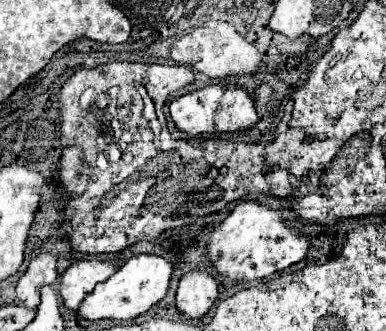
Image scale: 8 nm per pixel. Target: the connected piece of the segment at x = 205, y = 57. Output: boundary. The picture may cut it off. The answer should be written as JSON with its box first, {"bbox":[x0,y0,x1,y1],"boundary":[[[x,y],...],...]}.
{"bbox":[171,20,261,80],"boundary":[[[209,20],[203,26],[195,28],[193,32],[185,34],[171,46],[171,60],[183,66],[193,66],[195,70],[207,74],[215,80],[225,80],[229,76],[241,78],[241,76],[255,76],[261,72],[261,54],[253,44],[249,44],[229,22],[217,22]]]}

